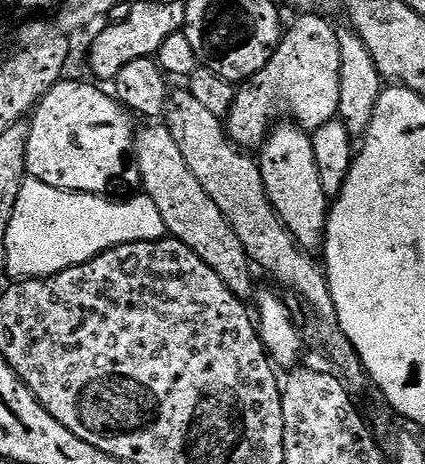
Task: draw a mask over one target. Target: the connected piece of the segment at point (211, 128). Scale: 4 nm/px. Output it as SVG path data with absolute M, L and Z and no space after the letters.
M188 90L171 91L170 99L166 102L164 123L172 138L176 138L176 146L180 146L180 154L184 154L188 170L192 170L196 182L204 186L204 194L208 194L208 198L220 206L220 214L224 214L228 226L232 226L236 238L240 238L251 261L259 269L262 267L264 271L271 272L284 287L291 288L310 307L311 314L322 323L322 336L326 339L330 358L335 364L333 367L351 385L364 380L362 359L338 325L336 306L332 302L332 290L326 281L323 265L319 261L317 264L315 257L307 254L295 242L294 236L276 214L264 190L259 161L255 157L253 160L249 151L239 148L231 140L223 117L211 114L204 106L200 106L200 102L196 102Z

